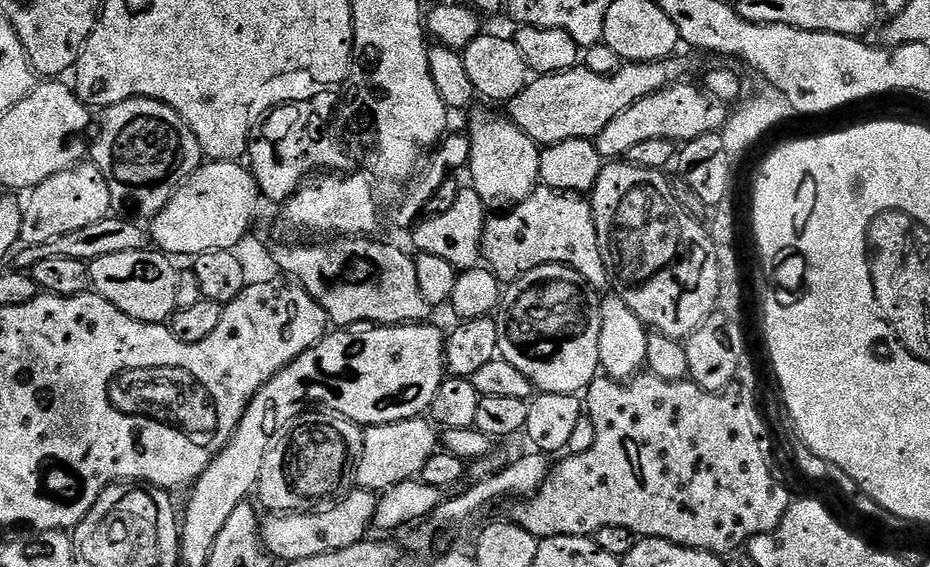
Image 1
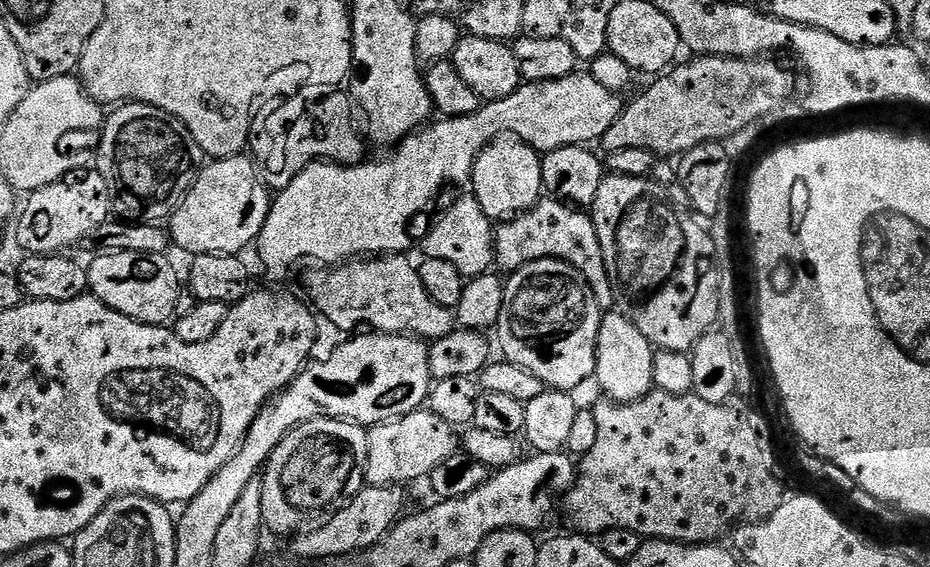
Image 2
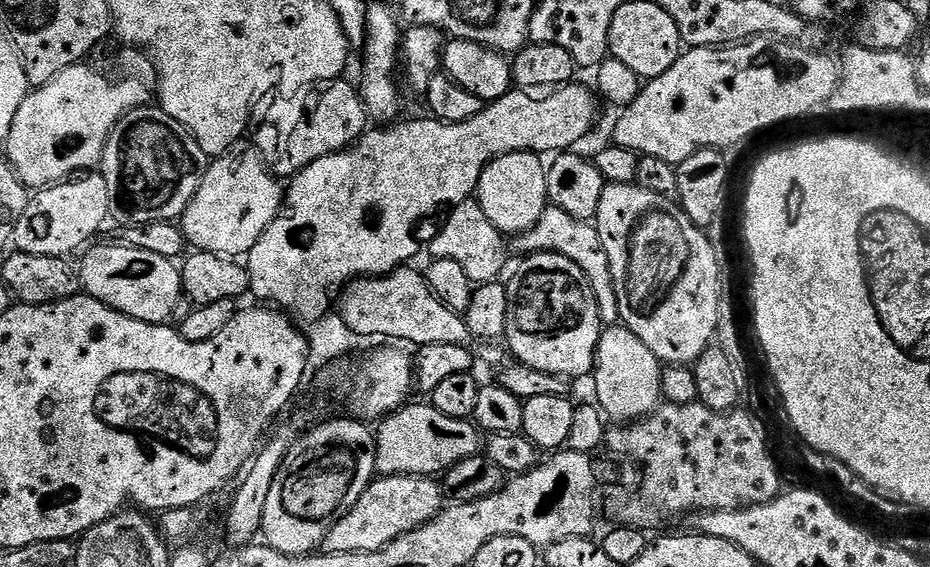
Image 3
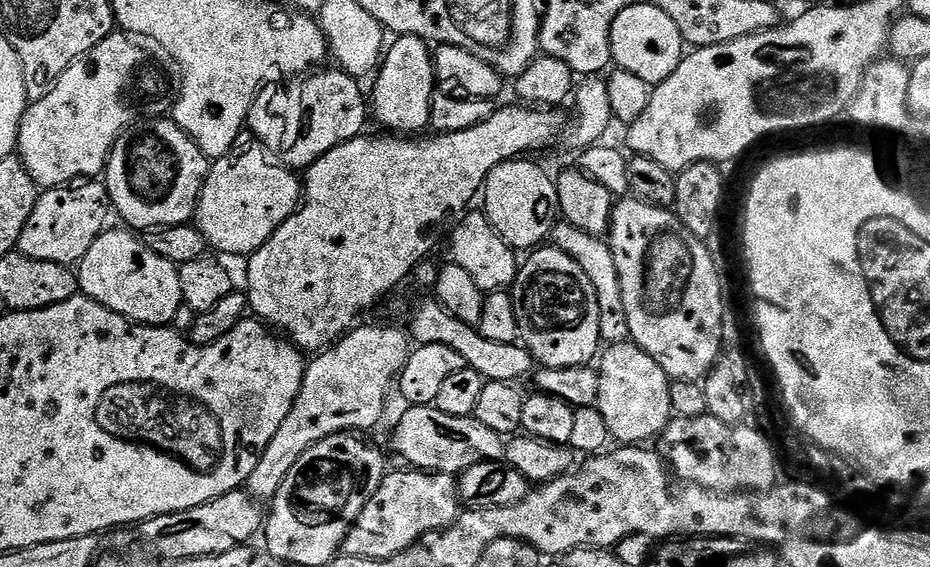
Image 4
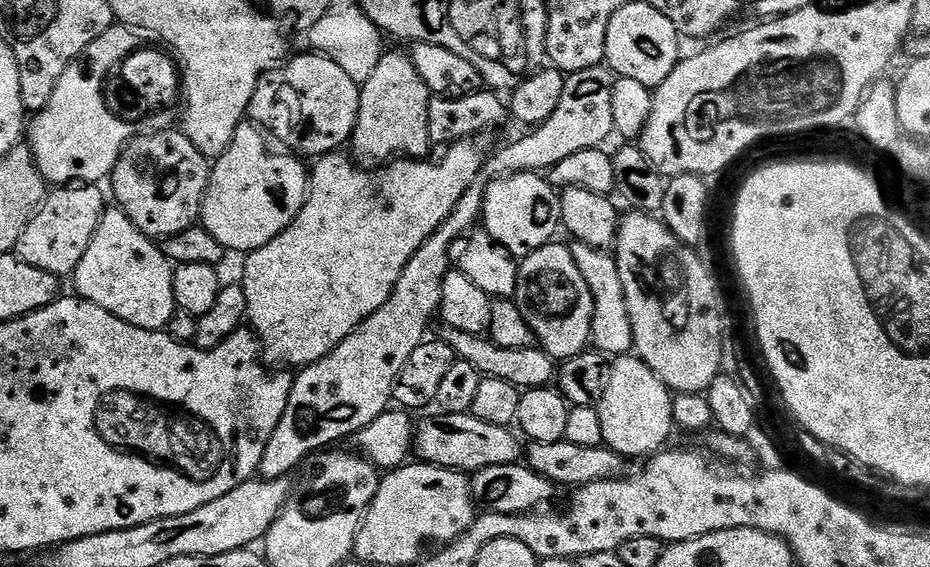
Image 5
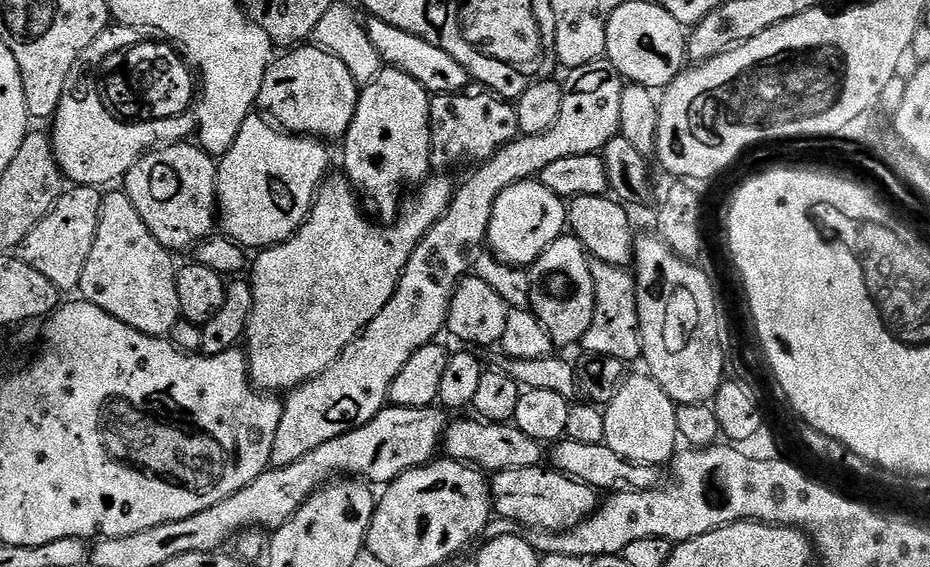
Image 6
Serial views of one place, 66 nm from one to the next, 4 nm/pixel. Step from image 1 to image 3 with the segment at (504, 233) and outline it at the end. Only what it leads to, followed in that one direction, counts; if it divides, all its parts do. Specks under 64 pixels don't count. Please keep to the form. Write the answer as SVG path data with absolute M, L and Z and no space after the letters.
M550 206L529 232L522 232L515 237L514 248L515 244L517 250L524 252L523 254L557 252L570 258L570 262L574 262L574 266L578 266L578 270L586 274L586 282L590 282L590 290L594 290L601 325L612 326L619 321L620 311L618 298L614 294L614 278L610 274L610 258L606 258L606 250L598 238L595 227L589 221L579 220L566 214L566 210Z

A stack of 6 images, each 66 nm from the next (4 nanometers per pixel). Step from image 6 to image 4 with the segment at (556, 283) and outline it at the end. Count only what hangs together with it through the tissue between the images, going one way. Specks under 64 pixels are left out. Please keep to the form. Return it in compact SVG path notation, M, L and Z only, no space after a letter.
M554 246L537 247L529 256L532 257L525 264L523 261L519 265L516 281L510 289L520 331L519 343L528 349L537 365L546 368L591 365L601 351L602 341L598 330L598 298L594 294L594 286L590 286L590 278L582 274L582 266L578 266L574 258Z

